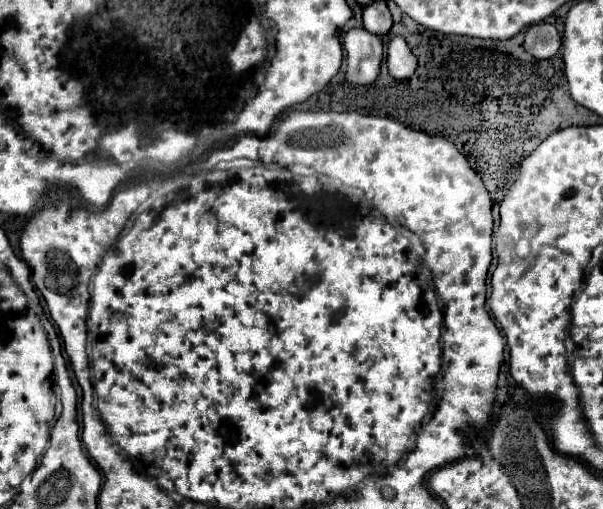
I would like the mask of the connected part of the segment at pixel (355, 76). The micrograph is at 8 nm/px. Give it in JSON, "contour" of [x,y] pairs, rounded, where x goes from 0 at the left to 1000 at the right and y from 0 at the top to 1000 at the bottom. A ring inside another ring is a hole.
{"contour":[[[582,55],[569,75],[575,98],[575,157],[579,165],[615,165],[632,130],[635,86],[605,55]]]}

